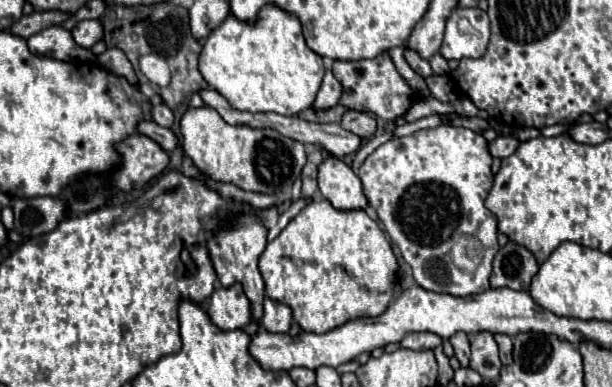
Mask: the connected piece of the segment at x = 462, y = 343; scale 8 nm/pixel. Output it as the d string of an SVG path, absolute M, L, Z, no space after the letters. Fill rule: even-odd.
M458 332L450 338L452 346L454 346L454 352L456 352L456 358L460 362L462 368L468 368L470 366L470 342L466 338L464 332Z

